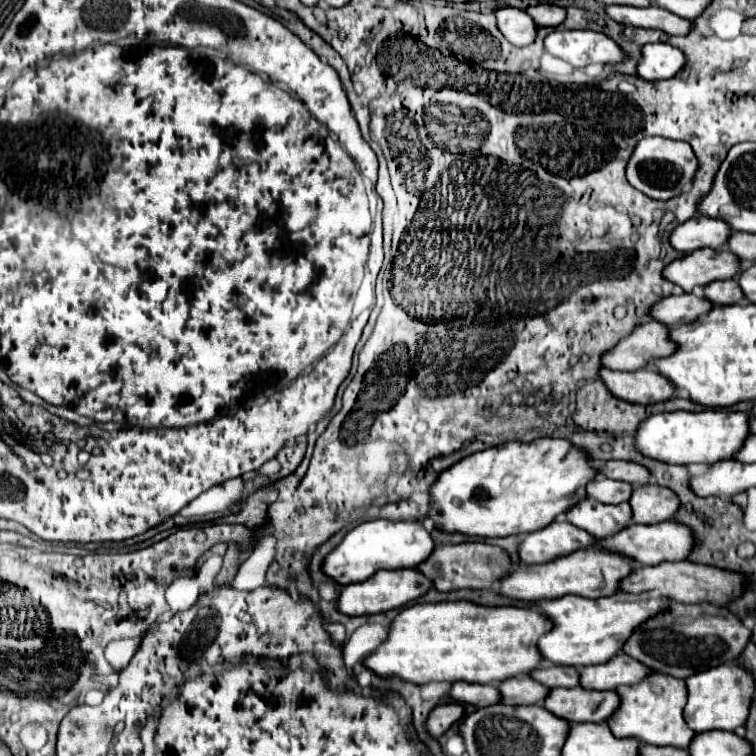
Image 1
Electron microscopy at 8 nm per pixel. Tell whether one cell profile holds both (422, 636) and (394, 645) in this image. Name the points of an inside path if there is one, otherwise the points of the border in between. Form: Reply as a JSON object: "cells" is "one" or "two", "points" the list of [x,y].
{"cells":"one","points":[[409,643]]}

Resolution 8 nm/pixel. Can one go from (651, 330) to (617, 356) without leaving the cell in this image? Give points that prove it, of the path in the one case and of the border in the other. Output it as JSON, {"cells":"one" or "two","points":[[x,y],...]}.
{"cells":"one","points":[[633,339]]}

